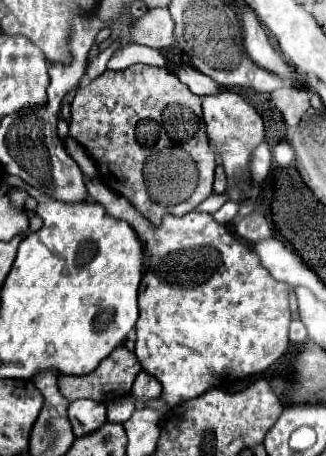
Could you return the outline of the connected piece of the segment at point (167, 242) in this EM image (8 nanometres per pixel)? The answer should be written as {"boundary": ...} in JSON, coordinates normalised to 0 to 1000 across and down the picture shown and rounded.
{"boundary":[[[267,395],[273,434],[322,452],[328,469],[365,482],[390,482],[433,531],[445,535],[445,553],[463,566],[457,592],[445,596],[426,627],[426,702],[420,702],[420,746],[414,776],[439,803],[439,811],[463,816],[494,842],[494,873],[537,890],[549,882],[586,877],[592,868],[617,868],[653,846],[672,846],[702,833],[752,829],[770,820],[794,820],[819,811],[887,759],[887,706],[893,680],[880,662],[887,627],[844,614],[819,588],[807,588],[794,561],[745,531],[733,531],[696,496],[666,491],[647,469],[586,465],[567,474],[506,469],[488,496],[469,496],[445,474],[420,465],[414,452],[371,425],[334,417],[310,395]]]}

